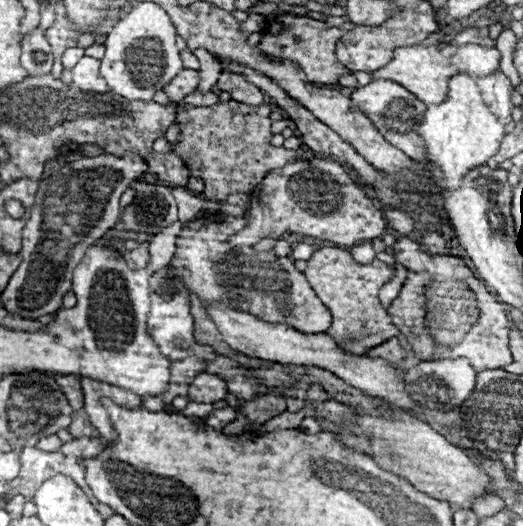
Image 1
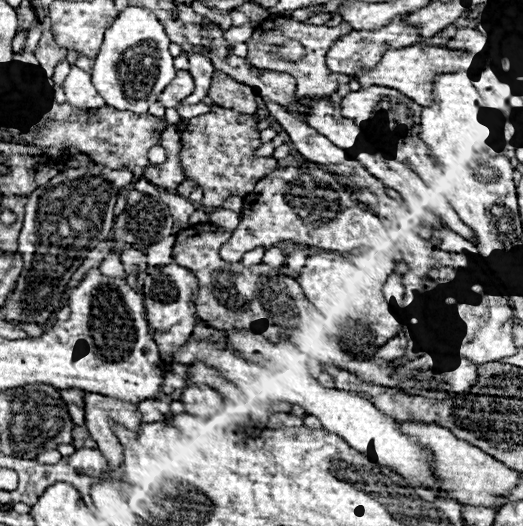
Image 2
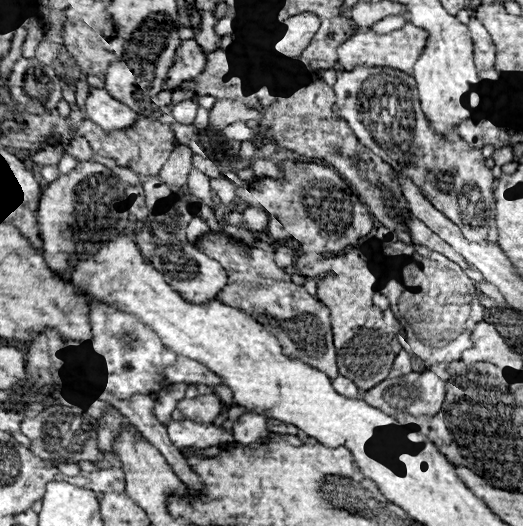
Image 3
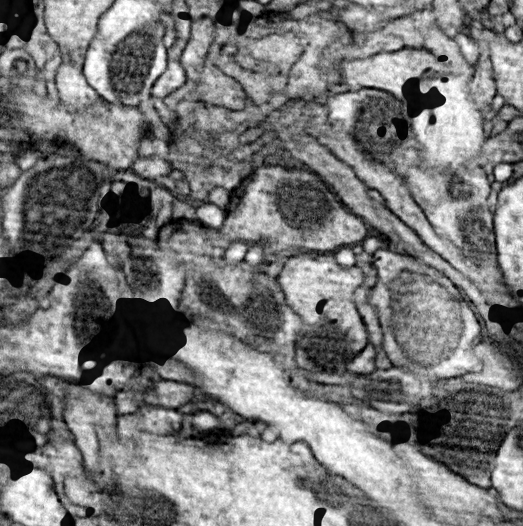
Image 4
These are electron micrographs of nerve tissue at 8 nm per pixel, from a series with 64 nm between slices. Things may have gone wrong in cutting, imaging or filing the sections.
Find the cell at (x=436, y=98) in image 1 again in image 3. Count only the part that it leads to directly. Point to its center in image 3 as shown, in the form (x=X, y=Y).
(x=401, y=49)

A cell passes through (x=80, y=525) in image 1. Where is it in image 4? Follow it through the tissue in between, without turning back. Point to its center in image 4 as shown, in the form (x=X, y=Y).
(x=29, y=499)

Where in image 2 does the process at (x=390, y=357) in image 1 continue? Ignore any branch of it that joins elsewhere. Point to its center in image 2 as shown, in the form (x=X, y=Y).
(x=393, y=350)

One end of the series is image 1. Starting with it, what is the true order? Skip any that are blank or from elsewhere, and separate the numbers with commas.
1, 2, 4, 3

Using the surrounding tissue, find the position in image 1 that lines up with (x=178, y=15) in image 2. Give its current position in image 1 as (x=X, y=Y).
(x=188, y=6)

